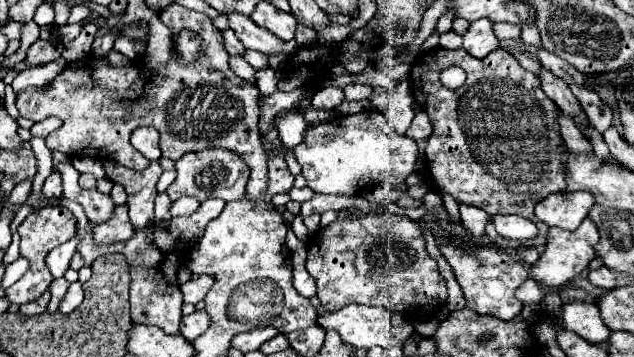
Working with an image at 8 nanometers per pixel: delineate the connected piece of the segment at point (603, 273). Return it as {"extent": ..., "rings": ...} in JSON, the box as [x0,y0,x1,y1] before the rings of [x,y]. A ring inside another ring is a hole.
{"extent":[587,267,617,291],"rings":[[[599,267],[599,269],[595,269],[595,271],[589,271],[587,279],[589,279],[589,283],[591,283],[593,287],[597,287],[597,289],[601,289],[601,291],[611,291],[611,289],[617,287],[615,273],[613,273],[611,269],[607,269],[607,267]]]}

